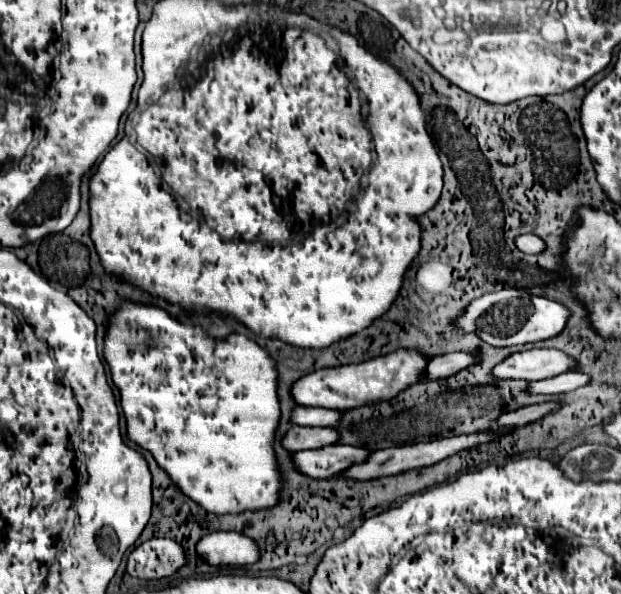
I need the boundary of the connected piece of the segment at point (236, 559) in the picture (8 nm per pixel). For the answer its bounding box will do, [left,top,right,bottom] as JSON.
[196,531,260,565]

